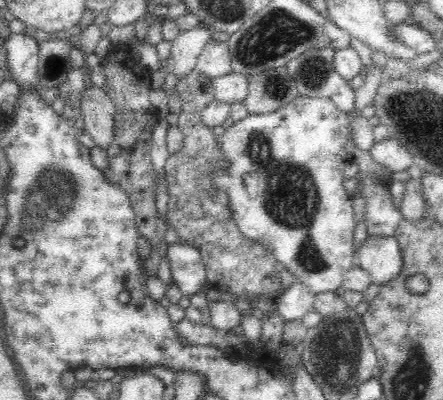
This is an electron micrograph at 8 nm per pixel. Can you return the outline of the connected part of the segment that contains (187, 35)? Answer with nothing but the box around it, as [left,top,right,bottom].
[163,26,210,80]

